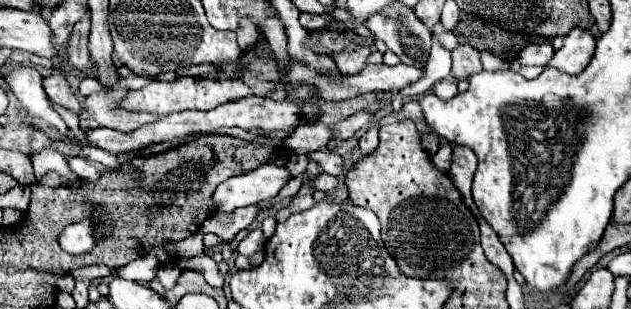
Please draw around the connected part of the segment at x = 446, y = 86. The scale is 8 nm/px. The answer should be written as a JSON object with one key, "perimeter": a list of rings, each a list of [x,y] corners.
{"perimeter":[[[443,80],[439,84],[435,84],[433,88],[435,96],[439,96],[441,100],[449,100],[449,98],[455,98],[457,96],[457,84],[453,80]]]}

